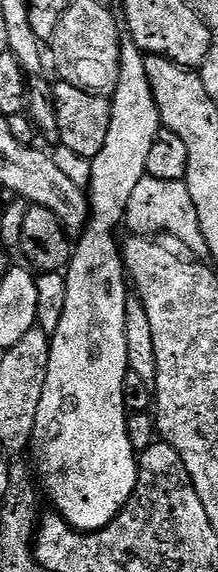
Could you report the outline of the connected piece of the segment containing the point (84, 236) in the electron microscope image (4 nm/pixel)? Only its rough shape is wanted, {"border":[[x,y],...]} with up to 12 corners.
{"border":[[123,42],[32,444],[53,510],[102,531],[138,480],[120,239],[160,120]]}

